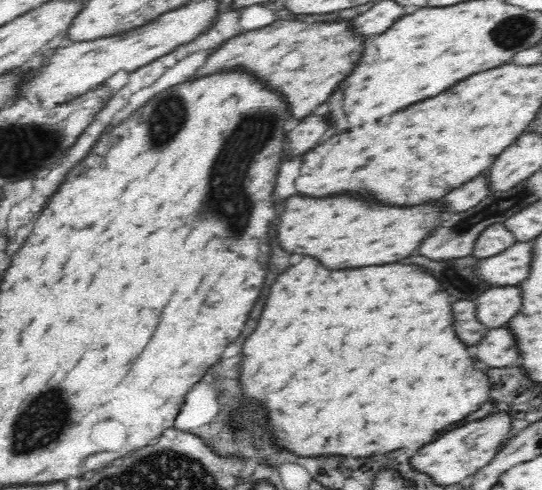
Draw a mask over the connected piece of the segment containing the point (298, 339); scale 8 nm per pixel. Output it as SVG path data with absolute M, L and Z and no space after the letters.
M304 256L298 264L288 268L278 276L268 304L262 312L262 320L252 336L244 344L244 362L242 362L242 384L250 398L262 402L268 412L268 418L276 430L276 436L298 454L346 454L346 456L370 456L374 452L398 451L406 447L408 452L416 452L443 434L451 431L450 424L462 420L464 416L476 412L488 402L491 382L484 370L478 370L478 360L470 356L468 346L456 334L456 316L454 300L442 286L442 282L420 264L384 264L384 266L366 266L366 268L344 268L330 270L318 258Z

